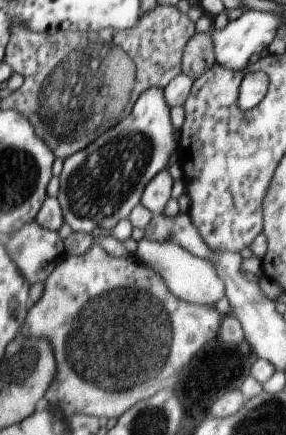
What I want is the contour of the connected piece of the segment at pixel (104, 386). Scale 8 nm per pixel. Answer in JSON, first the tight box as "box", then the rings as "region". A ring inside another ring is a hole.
{"box":[22,244,221,419],"region":[[[92,244],[90,245],[88,251],[82,255],[64,255],[60,258],[60,261],[58,261],[55,265],[51,266],[50,272],[48,274],[48,277],[46,277],[43,280],[43,291],[42,295],[40,295],[40,298],[38,299],[38,303],[34,303],[34,311],[30,311],[30,323],[26,323],[26,331],[22,331],[22,335],[26,335],[26,337],[34,337],[34,339],[46,339],[48,343],[50,343],[50,347],[52,347],[52,353],[54,353],[54,356],[56,357],[56,377],[53,378],[53,381],[50,382],[50,385],[48,389],[45,391],[45,395],[43,398],[43,402],[49,405],[56,405],[60,411],[62,411],[62,415],[74,415],[74,413],[82,413],[82,415],[90,415],[90,417],[96,417],[98,419],[116,419],[120,417],[120,415],[124,414],[127,409],[130,409],[132,405],[138,401],[148,399],[156,393],[158,390],[166,389],[166,388],[172,388],[172,385],[176,385],[176,381],[178,381],[178,375],[180,375],[180,371],[182,371],[182,367],[194,357],[194,353],[206,343],[206,341],[210,341],[212,337],[216,337],[216,333],[218,333],[218,327],[221,327],[220,323],[220,315],[218,315],[218,311],[214,309],[214,305],[190,305],[190,303],[186,303],[185,300],[178,299],[177,296],[174,296],[172,292],[169,290],[168,286],[166,285],[165,281],[162,281],[158,275],[156,275],[155,271],[152,271],[152,269],[146,269],[144,265],[140,265],[140,263],[130,263],[130,258],[134,258],[135,255],[131,254],[130,257],[110,257],[108,253],[106,253],[100,245]]]}

